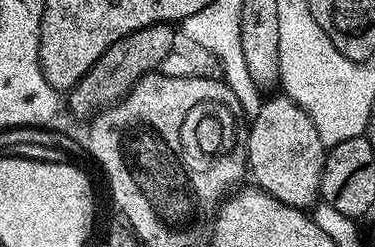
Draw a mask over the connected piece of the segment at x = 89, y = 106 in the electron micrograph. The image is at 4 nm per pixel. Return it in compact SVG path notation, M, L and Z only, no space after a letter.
M164 23L141 27L117 39L117 43L113 43L109 51L105 51L105 55L101 55L95 66L75 84L74 89L70 90L70 112L75 115L80 115L79 113L89 115L123 97L140 77L146 73L156 72L160 68L162 61L173 47L176 32L174 24Z

